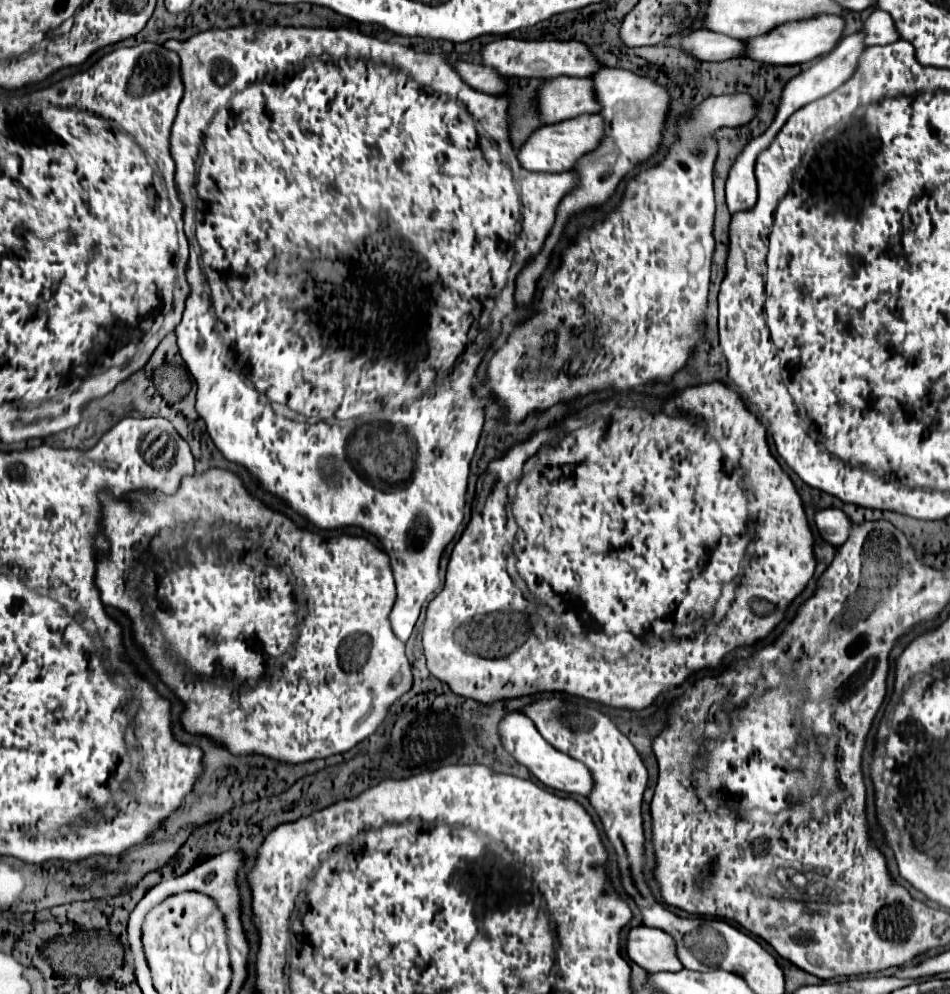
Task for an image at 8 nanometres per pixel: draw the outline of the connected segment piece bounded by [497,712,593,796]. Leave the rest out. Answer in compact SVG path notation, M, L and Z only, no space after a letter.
M509 712L499 722L497 732L501 736L501 744L507 754L511 754L519 764L523 764L535 778L539 778L547 788L567 792L567 794L581 794L587 796L591 790L591 774L585 764L573 760L571 756L555 750L549 742L543 740L543 736L537 732L535 724L521 712Z

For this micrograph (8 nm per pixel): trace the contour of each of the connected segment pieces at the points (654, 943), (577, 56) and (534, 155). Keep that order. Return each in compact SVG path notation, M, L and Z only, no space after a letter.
M635 926L627 934L627 956L647 972L679 972L683 966L669 934L649 926Z
M497 38L489 42L487 46L481 48L479 52L481 64L493 68L499 76L503 78L553 78L553 76L589 76L597 66L601 66L589 50L585 50L585 44L569 40L569 42L559 42L559 40L543 40L543 42L525 42L525 40L515 40L515 38Z
M581 114L573 120L537 128L517 150L517 160L521 168L529 172L565 172L573 168L573 162L577 162L585 150L597 146L597 138L601 138L601 120L597 114Z

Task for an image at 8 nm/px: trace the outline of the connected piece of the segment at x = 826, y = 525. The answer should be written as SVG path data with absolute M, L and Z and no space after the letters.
M827 508L827 510L819 510L813 516L813 522L821 534L823 540L827 540L833 546L841 546L841 542L845 542L845 538L849 536L849 518L837 510L837 508Z

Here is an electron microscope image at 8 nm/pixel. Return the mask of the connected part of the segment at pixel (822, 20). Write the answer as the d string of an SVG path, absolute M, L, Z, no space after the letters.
M817 14L811 18L803 20L793 20L787 24L781 24L757 38L747 38L743 40L743 54L745 58L763 62L763 64L805 64L811 62L813 58L819 58L833 50L833 46L839 42L841 32L843 32L843 18L835 14Z

